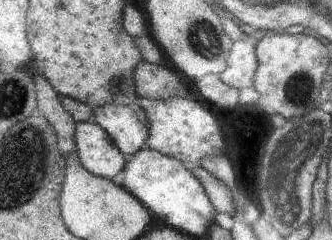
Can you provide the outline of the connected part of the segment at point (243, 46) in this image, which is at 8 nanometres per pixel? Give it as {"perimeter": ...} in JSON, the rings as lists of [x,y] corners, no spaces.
{"perimeter":[[[242,39],[233,41],[228,60],[226,61],[226,68],[219,74],[220,80],[224,84],[233,86],[239,90],[239,95],[243,89],[251,89],[251,87],[254,87],[253,78],[255,77],[258,66],[255,50],[256,46],[252,40]]]}

